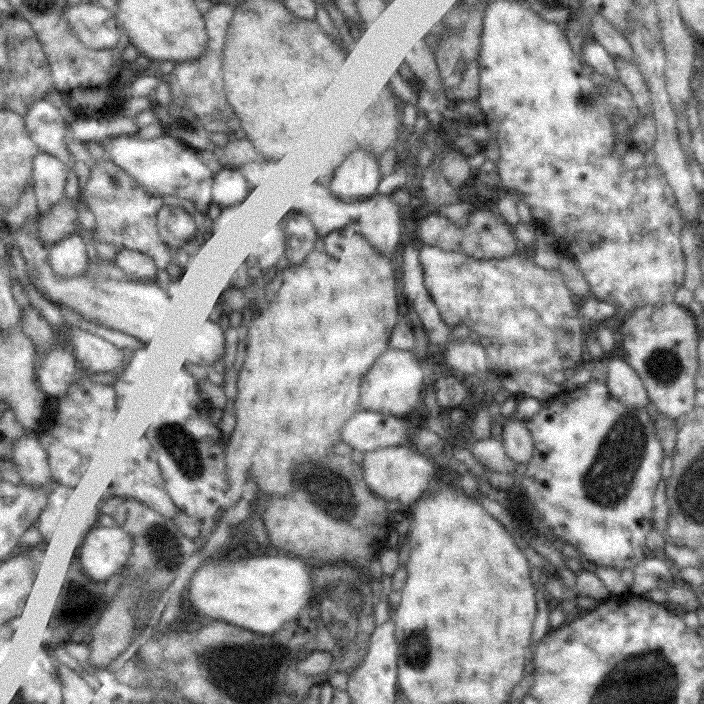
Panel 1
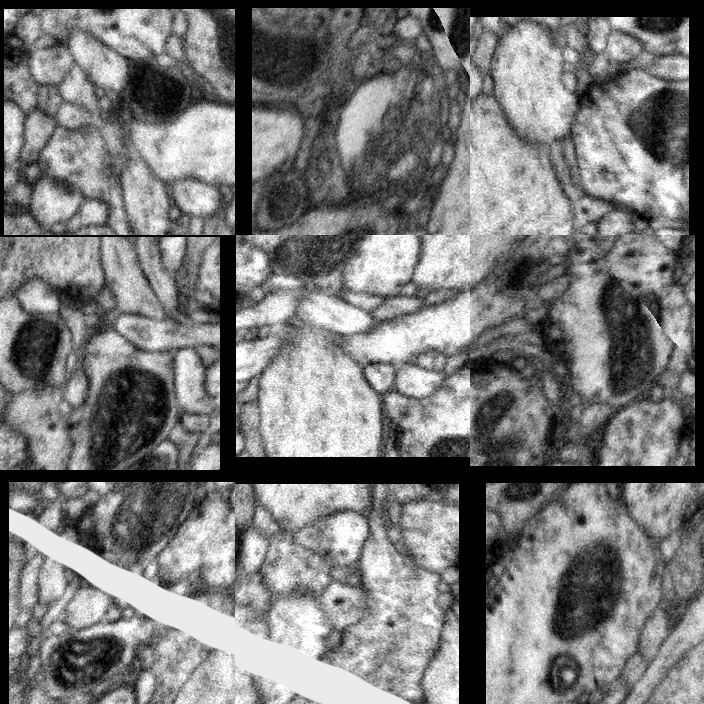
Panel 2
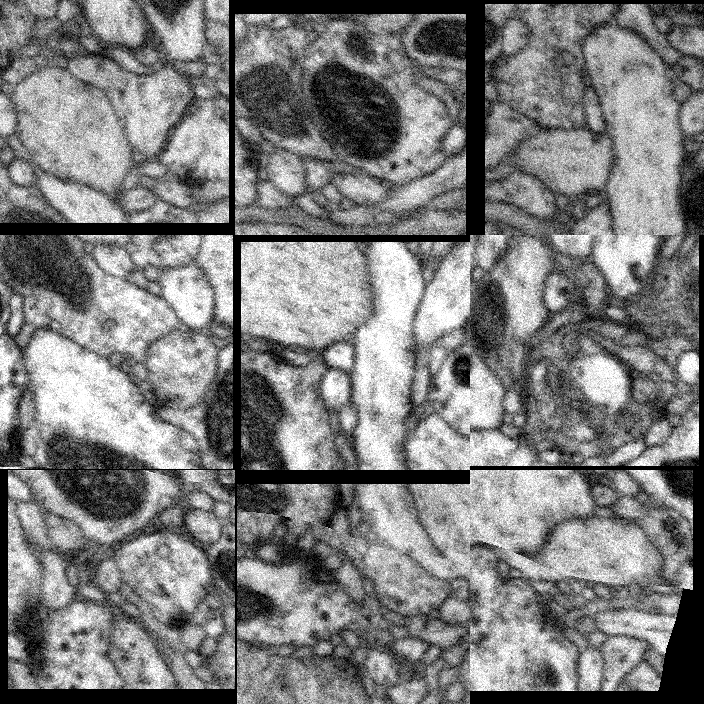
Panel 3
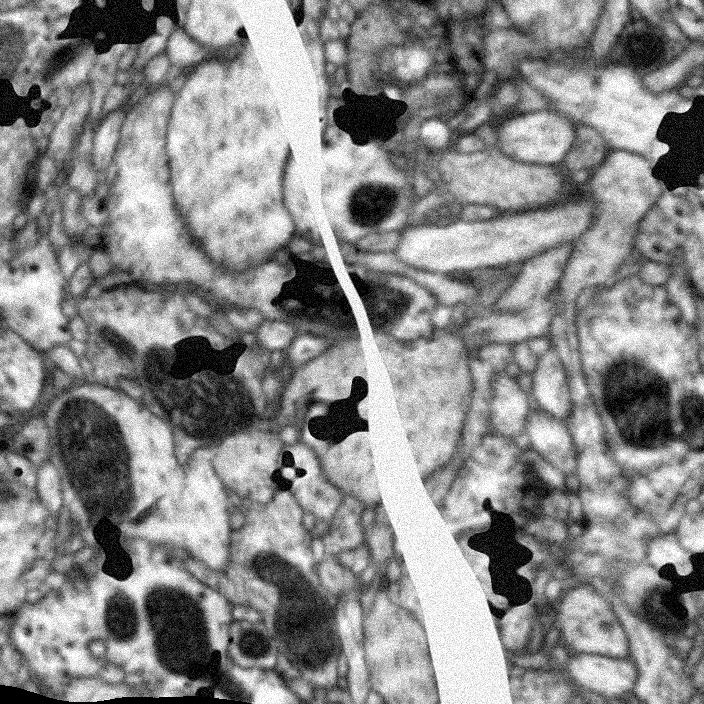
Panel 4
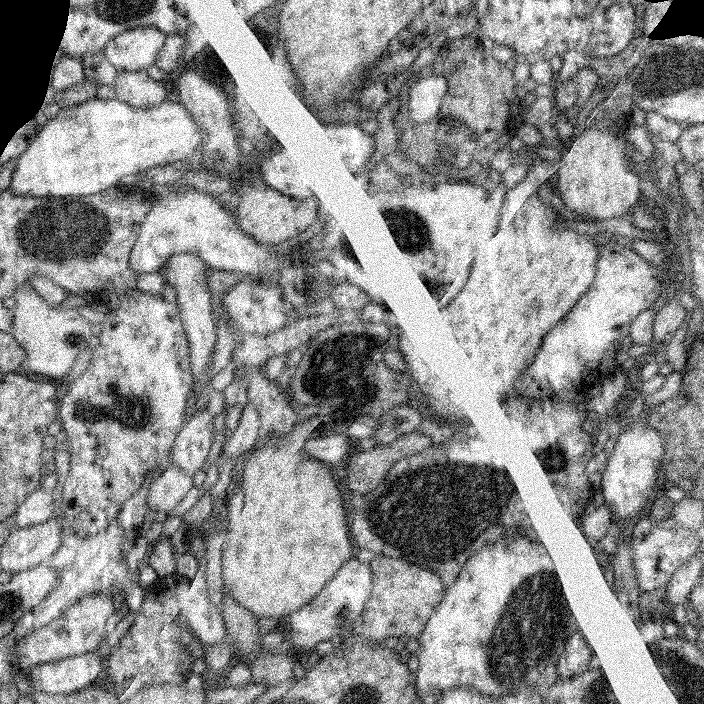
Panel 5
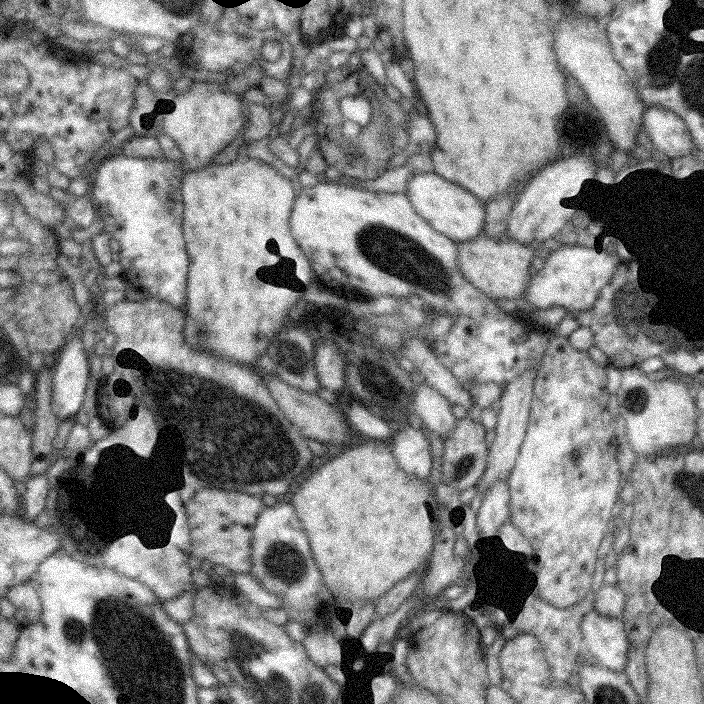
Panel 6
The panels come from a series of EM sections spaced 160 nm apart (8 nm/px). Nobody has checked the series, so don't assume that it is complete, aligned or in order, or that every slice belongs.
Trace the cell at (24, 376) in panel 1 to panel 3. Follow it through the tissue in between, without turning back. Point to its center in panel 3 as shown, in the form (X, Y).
(448, 25)

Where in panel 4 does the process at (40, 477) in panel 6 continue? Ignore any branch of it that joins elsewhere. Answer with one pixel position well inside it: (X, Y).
(48, 485)

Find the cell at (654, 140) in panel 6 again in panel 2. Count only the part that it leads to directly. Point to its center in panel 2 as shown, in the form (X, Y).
(50, 67)

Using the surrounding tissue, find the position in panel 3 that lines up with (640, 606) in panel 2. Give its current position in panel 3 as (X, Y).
(68, 516)

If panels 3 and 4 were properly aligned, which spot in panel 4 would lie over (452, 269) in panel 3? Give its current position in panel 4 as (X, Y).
(455, 257)

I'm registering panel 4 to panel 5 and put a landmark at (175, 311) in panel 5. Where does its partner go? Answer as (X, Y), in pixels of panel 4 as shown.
(627, 291)

